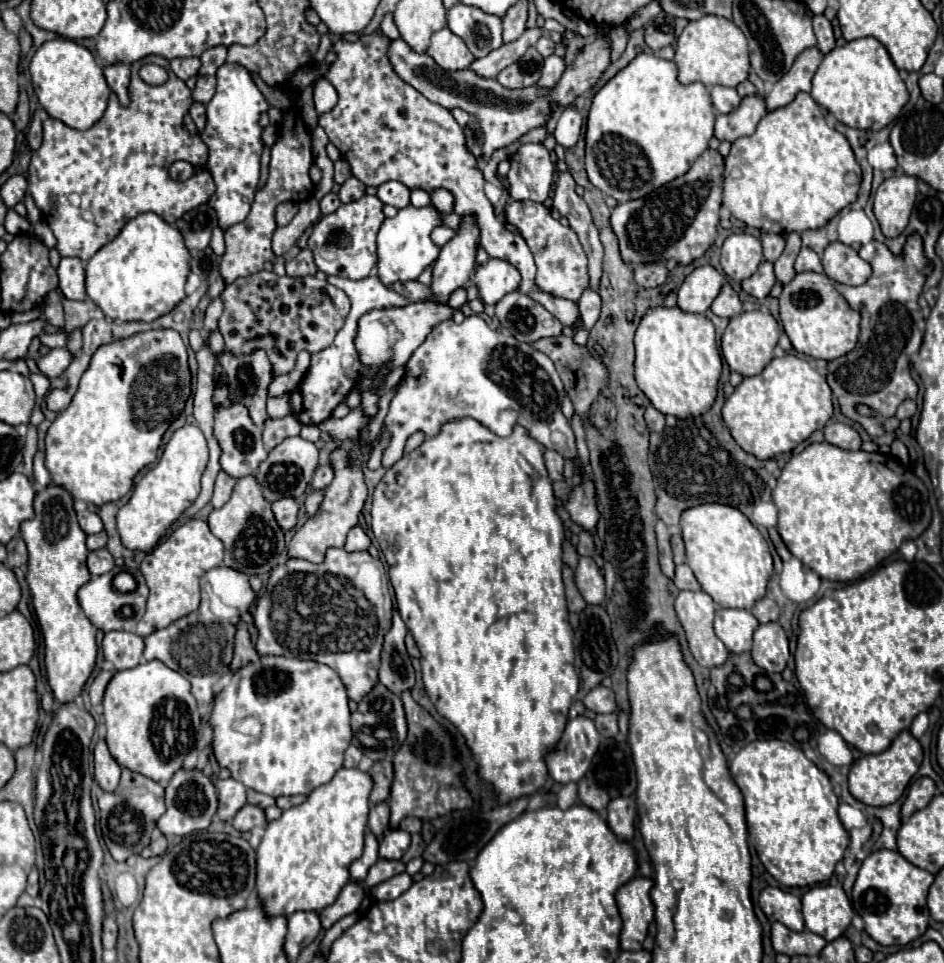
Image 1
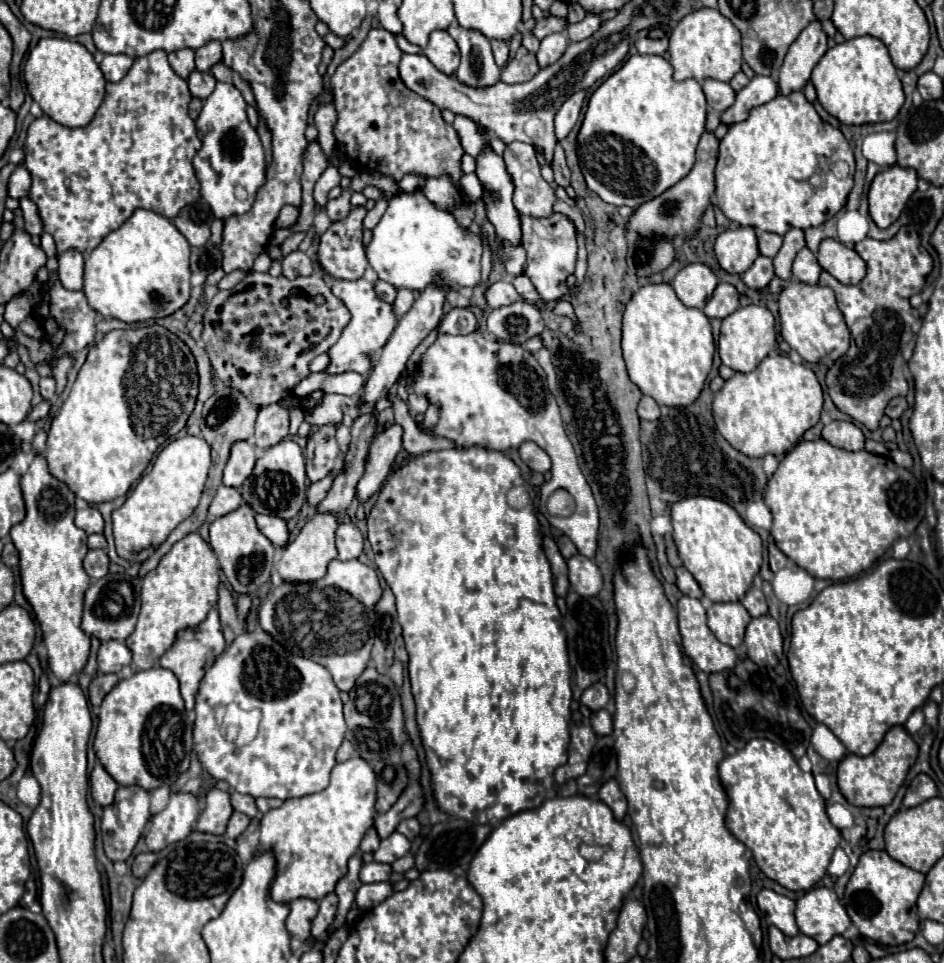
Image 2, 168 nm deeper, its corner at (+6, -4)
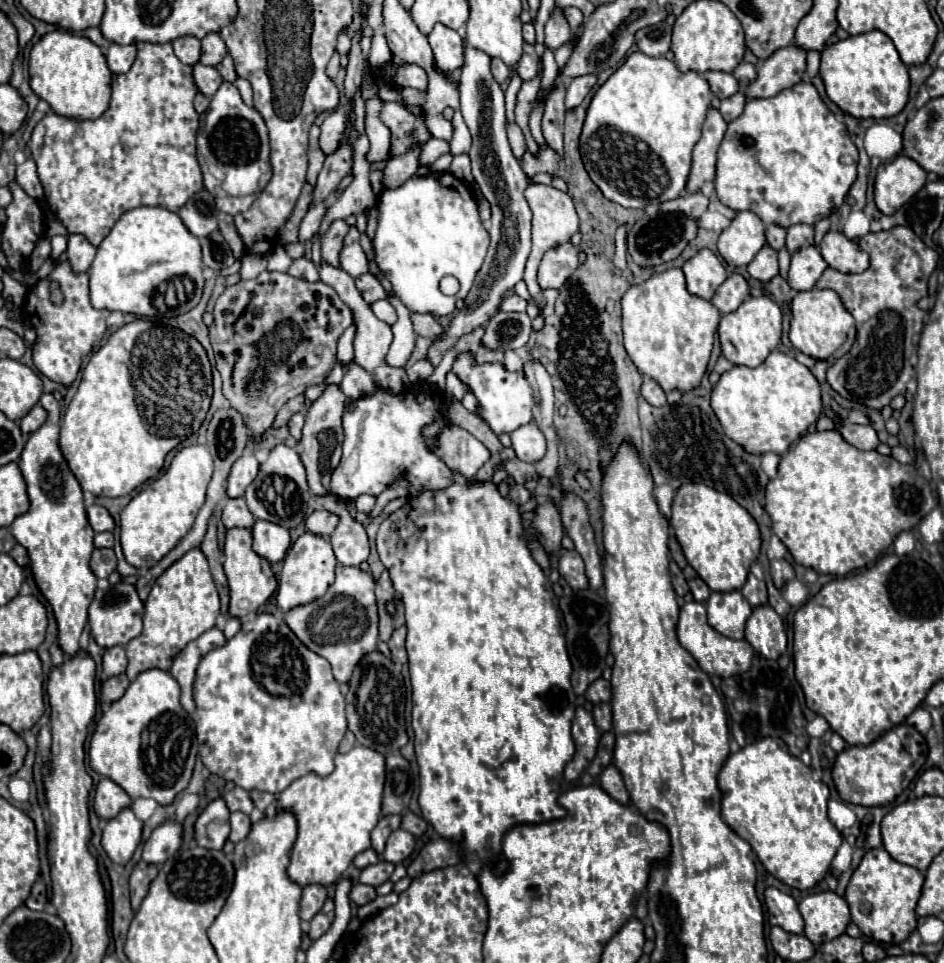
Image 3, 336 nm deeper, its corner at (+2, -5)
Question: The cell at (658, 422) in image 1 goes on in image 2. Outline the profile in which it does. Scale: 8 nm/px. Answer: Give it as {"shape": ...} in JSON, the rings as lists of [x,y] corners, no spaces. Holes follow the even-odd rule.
{"shape":[[[642,396],[642,400],[640,400],[640,404],[638,404],[638,416],[642,418],[642,420],[658,420],[660,418],[660,408],[658,408],[658,404],[652,400],[652,398],[648,398],[648,396]]]}

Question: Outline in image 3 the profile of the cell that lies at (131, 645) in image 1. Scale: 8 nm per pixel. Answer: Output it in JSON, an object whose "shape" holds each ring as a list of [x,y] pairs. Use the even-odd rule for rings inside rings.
{"shape":[[[112,647],[112,649],[106,649],[104,653],[104,661],[102,661],[102,669],[108,677],[112,675],[120,675],[126,671],[126,665],[128,665],[128,659],[126,659],[126,651],[124,647]]]}

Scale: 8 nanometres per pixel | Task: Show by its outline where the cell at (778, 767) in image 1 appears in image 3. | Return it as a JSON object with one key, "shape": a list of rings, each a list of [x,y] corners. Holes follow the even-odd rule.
{"shape":[[[766,737],[742,747],[738,753],[732,753],[718,773],[718,789],[722,791],[722,819],[732,831],[750,843],[770,875],[802,891],[826,877],[836,849],[842,843],[842,835],[826,815],[828,789],[824,787],[822,791],[822,787],[824,783],[812,777],[812,769],[806,767],[798,757],[792,757],[784,741],[778,743],[774,737]]]}

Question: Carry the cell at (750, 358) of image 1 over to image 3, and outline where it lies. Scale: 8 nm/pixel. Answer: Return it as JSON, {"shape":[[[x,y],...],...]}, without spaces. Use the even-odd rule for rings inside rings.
{"shape":[[[766,295],[748,297],[736,311],[724,315],[718,325],[718,337],[724,357],[734,365],[758,367],[772,349],[778,347],[782,335],[782,311],[776,301]]]}

